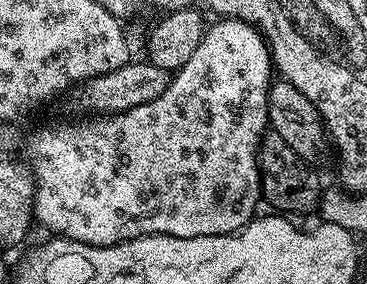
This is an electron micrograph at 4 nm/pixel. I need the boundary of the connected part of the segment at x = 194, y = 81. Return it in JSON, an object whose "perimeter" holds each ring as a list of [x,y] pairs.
{"perimeter":[[[220,17],[215,24],[205,30],[198,49],[190,56],[190,61],[169,78],[166,93],[154,97],[146,105],[138,105],[117,115],[84,117],[81,123],[60,123],[57,127],[44,127],[28,143],[26,163],[35,179],[33,197],[34,219],[53,236],[73,239],[79,243],[89,243],[95,247],[109,247],[115,243],[128,243],[143,235],[169,235],[170,237],[206,237],[207,235],[233,235],[241,231],[254,218],[254,205],[261,199],[260,187],[260,139],[264,136],[268,121],[268,89],[274,82],[272,53],[264,41],[264,36],[241,19]]]}

